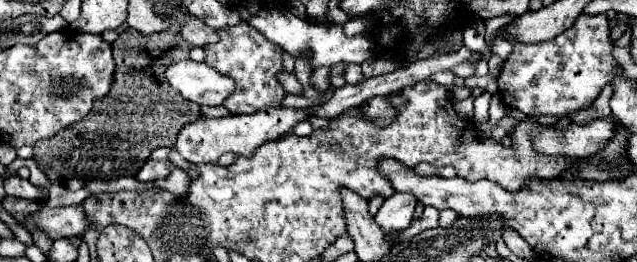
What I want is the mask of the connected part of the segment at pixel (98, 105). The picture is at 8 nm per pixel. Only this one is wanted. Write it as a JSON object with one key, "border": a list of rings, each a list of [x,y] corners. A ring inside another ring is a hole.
{"border":[[[181,27],[143,35],[125,29],[111,45],[115,75],[109,93],[93,103],[89,115],[61,129],[57,135],[35,143],[35,161],[41,169],[51,167],[61,179],[117,179],[135,175],[157,147],[171,147],[185,123],[201,119],[201,107],[181,99],[165,83],[165,67],[177,59],[189,59],[191,45],[181,37]]]}

